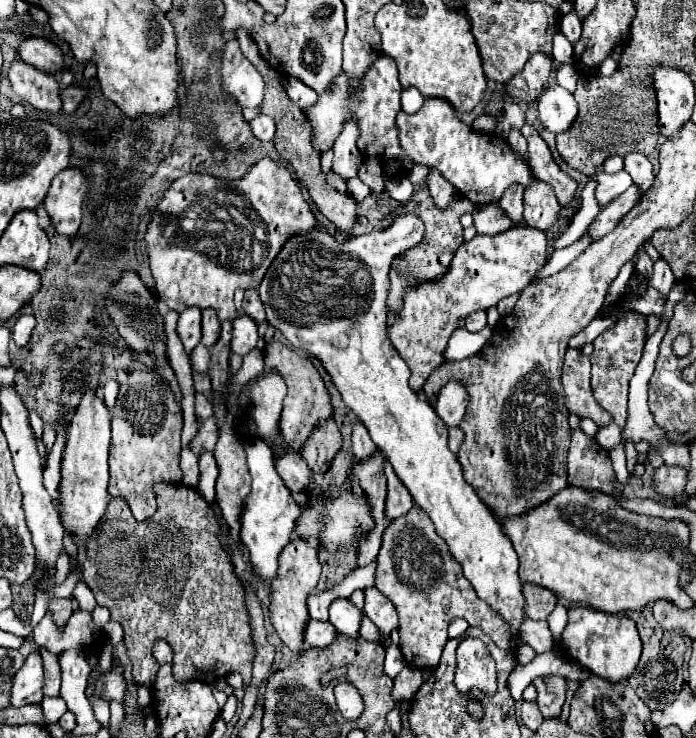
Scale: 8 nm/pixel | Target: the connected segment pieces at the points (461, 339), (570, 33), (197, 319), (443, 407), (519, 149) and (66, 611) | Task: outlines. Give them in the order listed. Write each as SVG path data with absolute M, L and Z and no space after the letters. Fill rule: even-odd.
M457 328L455 334L451 336L447 350L445 350L445 362L455 362L455 360L463 360L469 354L479 352L489 338L493 336L491 328L483 328L481 332L467 332L465 328Z
M575 12L563 16L559 28L561 28L561 32L565 34L565 38L571 42L571 46L575 46L577 40L581 38L581 22L579 22L579 18L577 18Z
M191 308L191 310L185 310L183 314L179 314L177 334L179 334L179 340L191 362L191 354L201 340L201 310Z
M449 380L445 386L441 386L435 402L435 412L447 426L459 426L459 422L465 416L465 408L469 404L469 394L463 382Z
M513 130L513 132L507 136L507 144L511 146L513 154L515 154L519 160L527 160L527 142L525 142L525 138L521 136L519 130Z
M53 598L47 604L47 614L53 616L53 622L57 628L63 628L67 624L67 620L71 618L73 610L71 610L71 600L69 598Z

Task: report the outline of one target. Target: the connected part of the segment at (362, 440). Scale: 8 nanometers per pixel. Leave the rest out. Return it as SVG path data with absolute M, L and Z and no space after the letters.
M359 422L355 426L355 430L353 430L353 454L355 454L355 462L367 460L375 452L377 452L377 446L371 442L371 436L367 434L367 428L363 428L361 422Z

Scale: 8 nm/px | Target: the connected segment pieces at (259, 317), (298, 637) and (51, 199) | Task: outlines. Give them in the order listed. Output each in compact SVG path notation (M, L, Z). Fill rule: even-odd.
M247 290L245 292L243 314L247 314L249 318L253 318L257 324L261 324L265 320L265 310L263 310L263 304L259 302L259 292L257 290Z
M295 536L279 556L279 572L277 578L271 580L271 600L269 600L271 624L277 636L283 640L283 644L295 652L301 652L303 648L303 622L309 620L307 596L317 586L319 574L321 574L321 562L317 558L317 544Z
M79 168L59 172L45 198L45 210L61 236L75 236L83 216L83 200L89 190L89 178Z

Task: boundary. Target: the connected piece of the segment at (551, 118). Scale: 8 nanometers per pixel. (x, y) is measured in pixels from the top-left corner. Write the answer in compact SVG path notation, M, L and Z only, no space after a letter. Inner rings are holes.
M561 86L547 88L539 100L539 120L551 132L565 132L577 118L577 102Z

